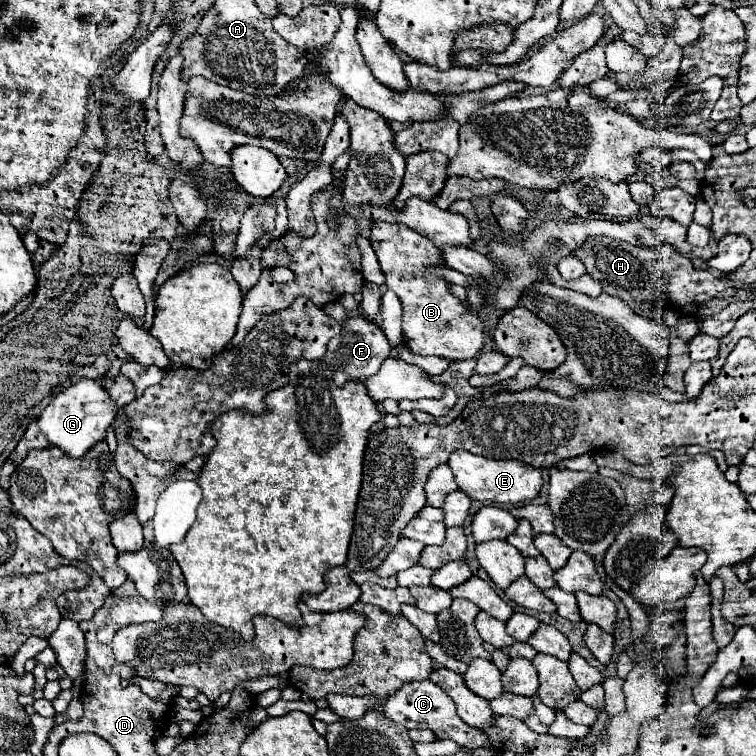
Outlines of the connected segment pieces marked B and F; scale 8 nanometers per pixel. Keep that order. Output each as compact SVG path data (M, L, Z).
M373 222L369 242L377 254L377 260L381 264L381 270L385 274L385 284L389 290L393 290L401 304L403 304L403 342L405 346L421 356L441 356L447 360L469 360L477 358L485 336L483 336L483 322L477 314L471 312L467 304L463 304L457 296L451 294L451 282L445 282L445 278L439 278L439 274L431 272L431 266L445 266L443 258L439 258L439 248L417 230L411 230L405 224L397 222Z
M347 316L347 320L341 326L341 334L331 338L327 344L327 354L325 354L325 364L333 370L335 374L335 384L343 386L347 380L367 380L369 376L377 374L381 368L381 362L389 356L389 342L385 340L383 330L375 324L365 320L363 316Z

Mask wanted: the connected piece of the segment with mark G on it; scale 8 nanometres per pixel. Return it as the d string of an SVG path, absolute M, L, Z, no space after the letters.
M79 380L77 384L63 390L39 416L39 428L53 446L59 446L65 454L79 458L93 444L105 440L107 428L111 426L117 412L117 404L109 398L105 388L97 380Z

